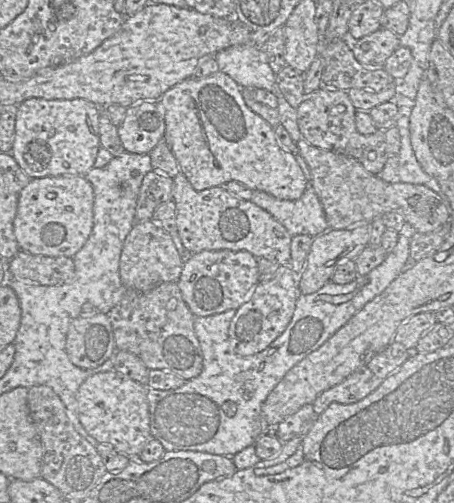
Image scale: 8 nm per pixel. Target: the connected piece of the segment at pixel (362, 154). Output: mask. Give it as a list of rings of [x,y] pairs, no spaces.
[[[321,87],[308,95],[304,95],[304,100],[296,110],[299,130],[309,144],[351,156],[373,175],[377,175],[384,168],[390,156],[384,131],[377,130],[369,135],[362,135],[358,132],[355,123],[357,110],[353,106],[347,91]]]

